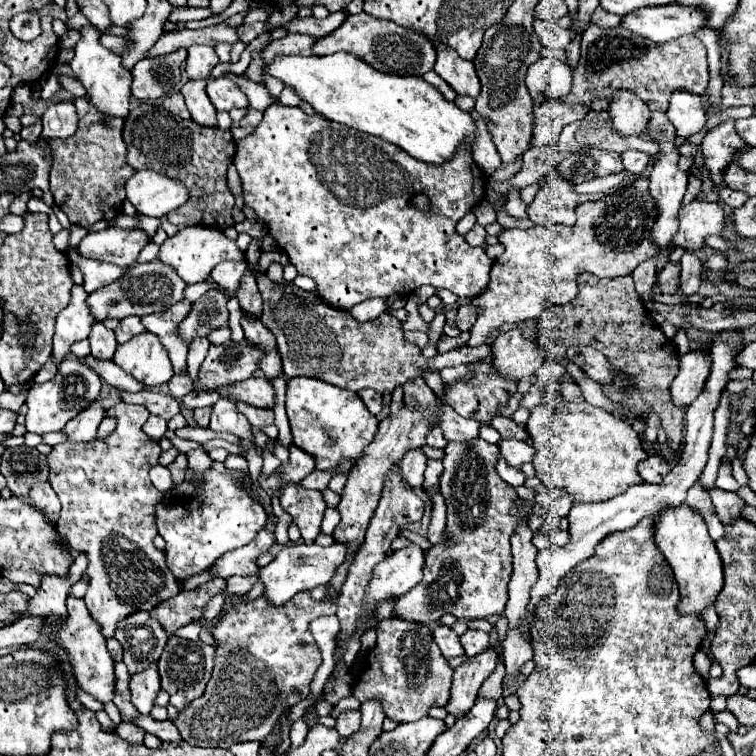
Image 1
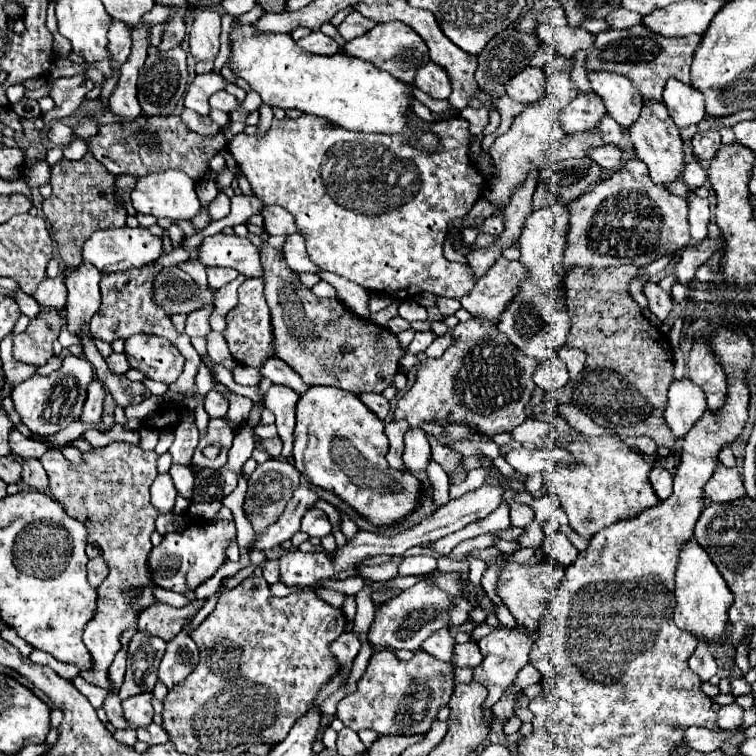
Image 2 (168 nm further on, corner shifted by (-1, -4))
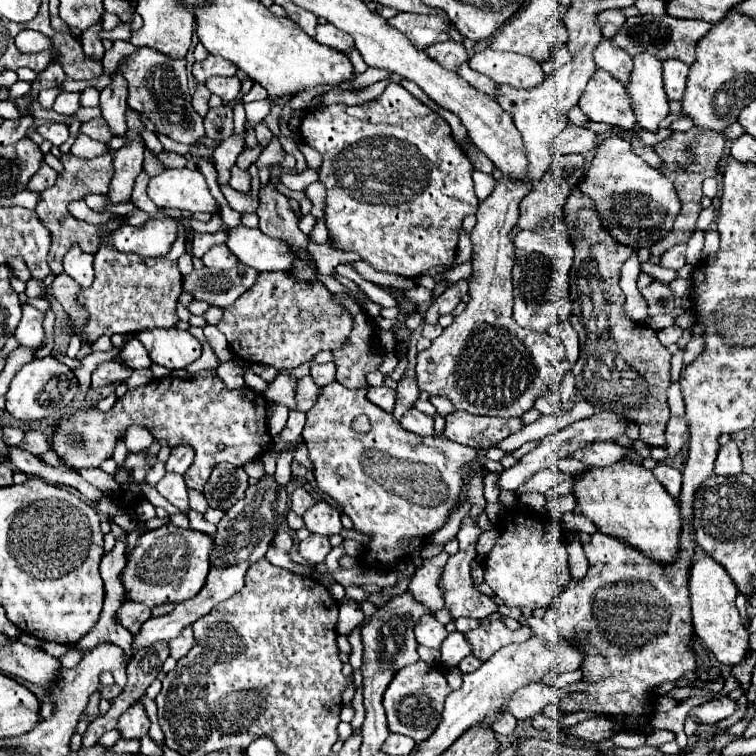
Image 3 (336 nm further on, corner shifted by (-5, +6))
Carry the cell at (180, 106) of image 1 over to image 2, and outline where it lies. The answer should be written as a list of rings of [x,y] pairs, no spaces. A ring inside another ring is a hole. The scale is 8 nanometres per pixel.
[[[184,109],[180,113],[180,119],[182,123],[186,123],[192,131],[196,133],[202,133],[202,135],[212,135],[214,131],[220,131],[220,127],[216,123],[212,123],[212,119],[208,115],[198,115],[196,111],[190,111],[190,109]]]

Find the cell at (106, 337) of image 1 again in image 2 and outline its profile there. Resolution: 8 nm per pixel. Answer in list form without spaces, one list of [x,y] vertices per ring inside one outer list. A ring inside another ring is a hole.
[[[112,353],[112,355],[108,355],[104,361],[106,361],[106,365],[110,367],[112,373],[126,373],[126,371],[130,369],[124,353]]]

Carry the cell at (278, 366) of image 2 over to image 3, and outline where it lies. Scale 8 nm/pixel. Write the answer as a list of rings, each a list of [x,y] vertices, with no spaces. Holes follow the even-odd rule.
[[[324,363],[324,365],[314,365],[312,367],[312,377],[314,381],[324,387],[328,383],[336,381],[336,365],[334,363]]]

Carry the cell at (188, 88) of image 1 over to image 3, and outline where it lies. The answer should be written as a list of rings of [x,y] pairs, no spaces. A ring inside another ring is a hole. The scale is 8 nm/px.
[[[208,55],[204,61],[196,61],[192,65],[192,75],[198,83],[204,83],[214,75],[230,77],[230,75],[236,75],[236,71],[238,71],[236,65],[230,65],[230,61],[222,57],[214,57],[214,55]]]

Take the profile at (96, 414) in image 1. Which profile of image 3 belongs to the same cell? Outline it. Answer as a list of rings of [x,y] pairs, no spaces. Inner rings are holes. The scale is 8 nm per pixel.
[[[120,361],[100,363],[92,373],[92,387],[104,387],[110,383],[122,383],[132,375],[132,369]]]

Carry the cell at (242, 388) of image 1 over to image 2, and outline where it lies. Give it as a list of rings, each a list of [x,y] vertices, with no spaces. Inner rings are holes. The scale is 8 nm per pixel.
[[[272,385],[268,393],[262,395],[264,407],[270,409],[276,415],[276,427],[278,427],[278,437],[282,439],[282,457],[292,459],[292,443],[294,443],[294,407],[298,401],[298,393],[290,391],[290,387],[282,385]]]

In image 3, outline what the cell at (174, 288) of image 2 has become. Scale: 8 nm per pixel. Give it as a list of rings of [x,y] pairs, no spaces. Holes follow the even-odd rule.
[[[236,263],[228,271],[204,267],[184,277],[184,289],[194,293],[194,299],[202,299],[216,307],[228,307],[256,283],[256,277],[258,271],[242,263]]]

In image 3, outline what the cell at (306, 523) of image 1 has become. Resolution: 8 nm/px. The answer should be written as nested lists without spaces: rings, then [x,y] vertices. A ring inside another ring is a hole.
[[[320,501],[304,513],[304,525],[308,531],[318,535],[338,535],[342,531],[338,509],[326,501]]]

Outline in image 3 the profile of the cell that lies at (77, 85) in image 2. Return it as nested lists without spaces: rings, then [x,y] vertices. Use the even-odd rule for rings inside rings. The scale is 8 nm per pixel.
[[[98,21],[96,25],[92,25],[90,29],[86,29],[82,33],[82,45],[84,45],[86,57],[92,57],[92,59],[102,59],[104,57],[104,47],[102,47],[100,31],[102,31],[102,21]]]

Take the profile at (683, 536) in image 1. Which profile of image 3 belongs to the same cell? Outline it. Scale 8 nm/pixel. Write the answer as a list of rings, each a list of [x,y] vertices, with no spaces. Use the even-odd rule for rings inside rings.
[[[702,555],[690,569],[688,587],[690,587],[690,601],[692,601],[692,625],[694,625],[696,637],[702,639],[708,651],[722,665],[728,665],[728,667],[738,665],[750,653],[750,643],[748,643],[748,627],[744,625],[734,603],[738,589],[732,583],[730,575],[712,557]]]

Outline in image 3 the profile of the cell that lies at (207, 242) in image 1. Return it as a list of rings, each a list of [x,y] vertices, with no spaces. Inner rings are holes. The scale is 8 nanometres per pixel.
[[[244,225],[230,229],[226,245],[240,263],[254,267],[258,273],[290,271],[294,267],[296,257],[290,253],[288,245],[264,235],[260,229],[248,229]]]

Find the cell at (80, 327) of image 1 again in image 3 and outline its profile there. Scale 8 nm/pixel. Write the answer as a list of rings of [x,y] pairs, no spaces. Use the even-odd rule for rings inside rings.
[[[72,245],[70,251],[64,255],[64,271],[80,285],[90,287],[94,281],[94,255],[82,251],[78,245]]]

